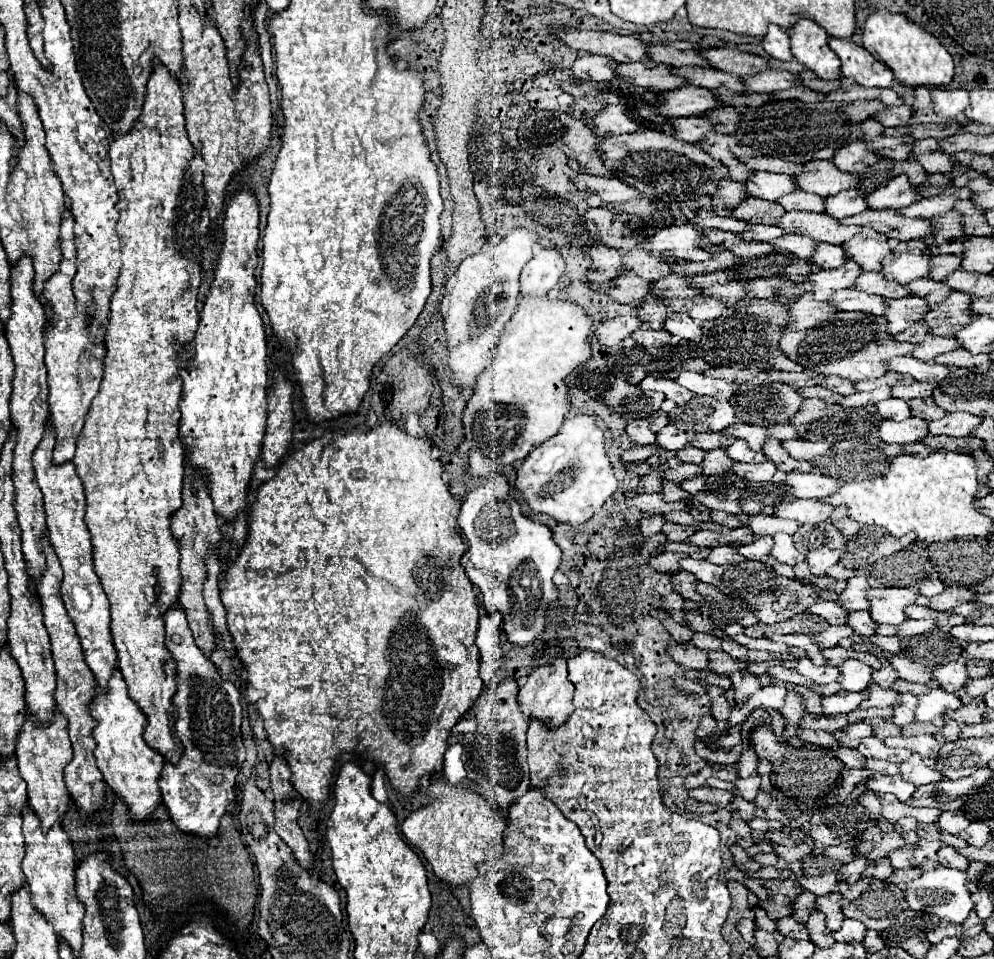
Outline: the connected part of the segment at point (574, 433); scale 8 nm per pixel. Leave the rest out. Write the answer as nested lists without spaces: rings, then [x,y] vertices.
[[[594,416],[568,418],[558,436],[536,446],[516,474],[516,490],[520,490],[534,512],[546,512],[558,522],[578,526],[586,522],[616,492],[618,480],[606,454],[606,436]]]

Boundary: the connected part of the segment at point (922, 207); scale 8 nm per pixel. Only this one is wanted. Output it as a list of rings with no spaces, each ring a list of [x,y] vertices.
[[[948,186],[942,194],[932,196],[932,198],[920,198],[916,204],[910,208],[900,210],[904,216],[914,216],[914,218],[930,218],[930,216],[942,216],[954,208],[954,202],[960,198],[970,198],[970,190]]]

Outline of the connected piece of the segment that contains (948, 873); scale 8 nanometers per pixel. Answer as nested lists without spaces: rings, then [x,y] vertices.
[[[938,866],[936,870],[924,872],[920,878],[912,880],[906,886],[908,908],[910,910],[928,912],[928,914],[936,914],[942,920],[962,924],[968,918],[968,914],[974,910],[974,902],[970,898],[970,890],[966,888],[966,882],[968,882],[968,874],[966,872],[954,870],[954,868],[946,868],[946,866]]]

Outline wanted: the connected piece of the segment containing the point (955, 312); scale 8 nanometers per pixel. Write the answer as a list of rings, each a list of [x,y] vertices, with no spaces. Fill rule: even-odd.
[[[952,292],[944,302],[936,304],[926,314],[926,324],[930,326],[930,332],[936,336],[954,336],[964,326],[968,326],[976,318],[970,310],[972,298],[974,296],[964,292]]]

